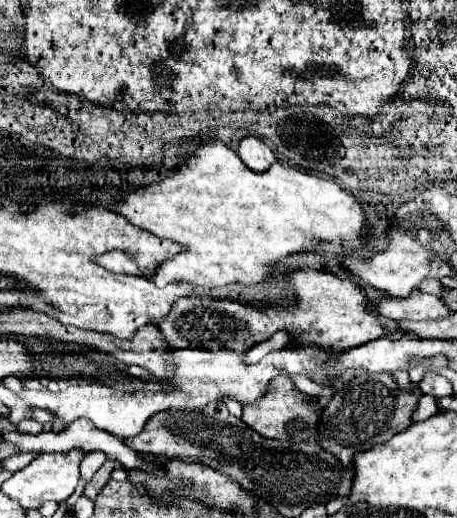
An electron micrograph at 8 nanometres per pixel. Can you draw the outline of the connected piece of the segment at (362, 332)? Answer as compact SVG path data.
M298 268L288 274L290 288L300 300L296 306L272 306L256 308L234 300L214 300L186 296L180 298L166 318L162 318L156 328L166 334L172 348L216 348L232 346L232 350L248 352L254 344L268 340L278 330L294 332L294 342L328 342L332 350L346 350L348 346L360 346L364 342L384 336L384 326L370 308L370 300L362 294L358 284L352 280L338 278L330 272L314 268Z

